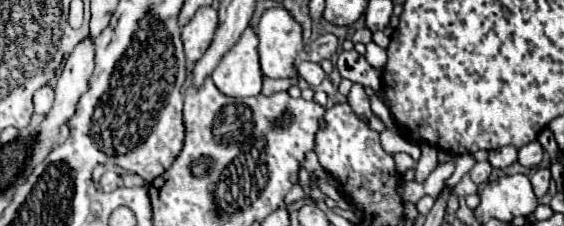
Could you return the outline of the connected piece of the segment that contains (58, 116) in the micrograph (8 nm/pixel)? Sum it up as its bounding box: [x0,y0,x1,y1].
[27,35,95,171]

